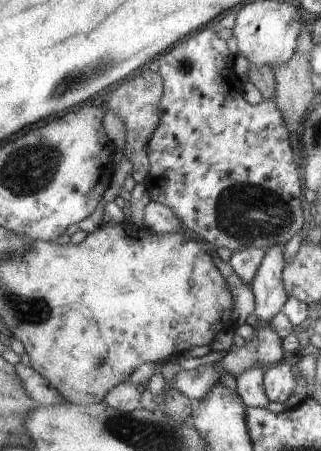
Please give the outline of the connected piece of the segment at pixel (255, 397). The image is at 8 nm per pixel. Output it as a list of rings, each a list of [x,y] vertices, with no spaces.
[[[252,367],[236,376],[237,393],[245,403],[246,408],[260,407],[266,409],[270,403],[263,387],[264,373],[265,370],[260,367]]]

